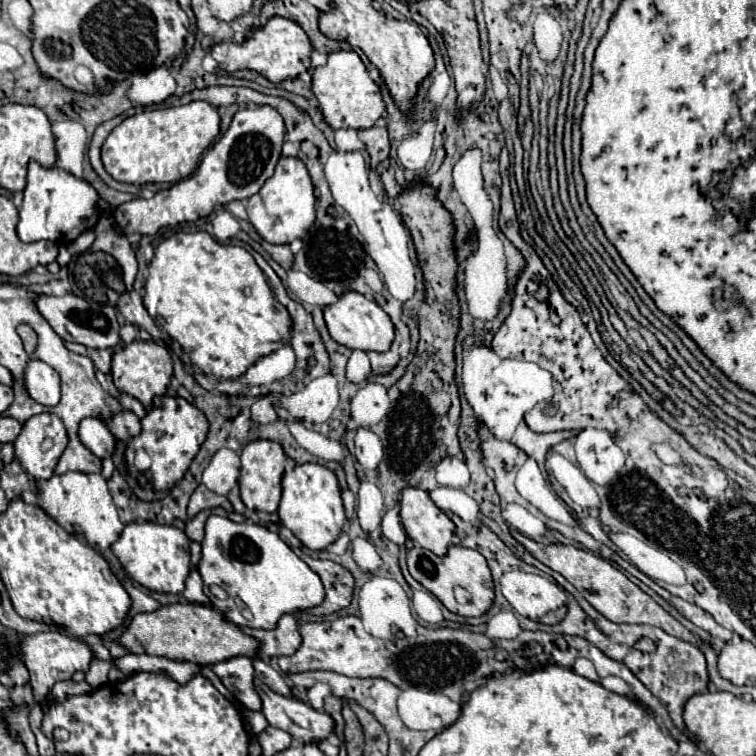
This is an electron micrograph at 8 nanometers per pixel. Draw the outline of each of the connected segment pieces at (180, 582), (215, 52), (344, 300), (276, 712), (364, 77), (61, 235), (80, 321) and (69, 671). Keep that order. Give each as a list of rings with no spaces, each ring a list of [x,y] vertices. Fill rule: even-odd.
[[[131,522],[125,526],[123,534],[111,546],[111,550],[115,550],[113,554],[119,558],[125,572],[143,588],[151,592],[179,594],[185,590],[185,580],[191,572],[189,544],[191,540],[185,536],[185,532],[175,526],[161,526],[153,522],[143,522],[143,524]]]
[[[273,16],[263,28],[255,30],[255,34],[251,38],[247,38],[241,44],[233,44],[233,42],[219,42],[211,48],[211,56],[217,60],[219,68],[225,72],[235,72],[235,70],[255,70],[261,76],[265,76],[267,80],[279,84],[287,78],[297,78],[301,72],[311,68],[311,42],[307,38],[307,34],[303,32],[303,28],[287,18],[281,16]]]
[[[345,292],[341,294],[341,298],[331,304],[331,306],[325,306],[325,324],[327,324],[327,330],[331,334],[331,338],[351,350],[375,350],[375,352],[385,352],[389,350],[391,342],[393,342],[393,322],[389,320],[389,316],[383,312],[383,308],[365,298],[363,294],[359,292]]]
[[[255,678],[255,690],[261,696],[267,722],[273,728],[279,728],[301,742],[323,740],[333,730],[333,720],[329,714],[313,710],[309,704],[303,704],[295,698],[285,698],[275,694],[269,686]]]
[[[333,52],[325,66],[313,70],[313,94],[319,100],[319,108],[323,112],[325,122],[331,128],[371,128],[385,110],[379,86],[369,78],[367,68],[363,66],[357,52]]]
[[[29,162],[27,186],[23,190],[23,204],[19,208],[17,232],[23,242],[37,240],[69,240],[73,242],[85,230],[91,230],[99,218],[99,194],[97,190],[81,178],[67,174],[59,168],[43,168],[37,162]]]
[[[67,292],[63,296],[55,294],[37,294],[35,306],[39,314],[49,322],[49,326],[65,340],[65,342],[77,342],[89,348],[113,348],[119,344],[119,322],[117,322],[117,310],[111,304],[95,304],[87,302],[85,298],[75,296],[73,292]]]
[[[37,632],[37,634],[29,634],[29,636],[21,636],[19,638],[19,650],[21,650],[23,664],[29,670],[31,686],[35,690],[35,702],[37,704],[45,698],[45,694],[51,690],[51,686],[55,682],[69,680],[75,670],[85,672],[91,658],[93,658],[89,648],[81,640],[69,638],[69,636],[59,634],[59,632]]]

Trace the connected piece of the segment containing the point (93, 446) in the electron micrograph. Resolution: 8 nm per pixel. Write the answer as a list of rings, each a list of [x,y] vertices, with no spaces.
[[[83,418],[81,420],[79,440],[97,458],[109,458],[115,450],[115,438],[107,430],[107,426],[103,426],[103,422],[99,418]]]

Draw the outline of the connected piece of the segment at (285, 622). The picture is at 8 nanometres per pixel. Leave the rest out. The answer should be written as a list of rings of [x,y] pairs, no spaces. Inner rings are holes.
[[[291,614],[281,616],[273,630],[253,630],[243,626],[243,634],[255,638],[259,642],[259,652],[255,658],[261,656],[291,656],[301,646],[301,634],[297,630],[297,620]]]

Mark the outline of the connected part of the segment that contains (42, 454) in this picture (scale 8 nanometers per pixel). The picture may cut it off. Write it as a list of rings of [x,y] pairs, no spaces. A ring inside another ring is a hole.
[[[37,414],[23,424],[15,440],[15,458],[35,480],[49,480],[67,448],[67,432],[55,414]]]

